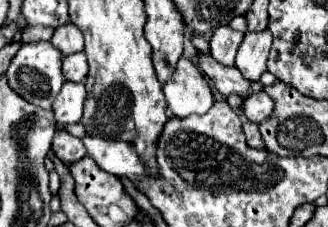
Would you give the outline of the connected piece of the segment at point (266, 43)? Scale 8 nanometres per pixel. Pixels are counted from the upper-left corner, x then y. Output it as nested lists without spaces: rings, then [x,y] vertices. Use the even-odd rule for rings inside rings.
[[[248,31],[244,41],[238,47],[236,67],[242,75],[250,81],[258,81],[260,75],[266,71],[268,55],[272,49],[272,33],[266,31]]]

